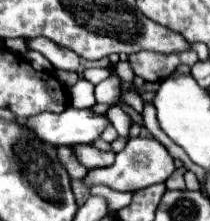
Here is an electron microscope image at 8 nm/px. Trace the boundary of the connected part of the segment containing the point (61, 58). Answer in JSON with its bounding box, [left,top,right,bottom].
[28,38,80,72]

